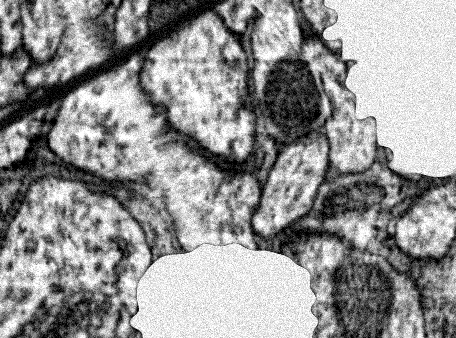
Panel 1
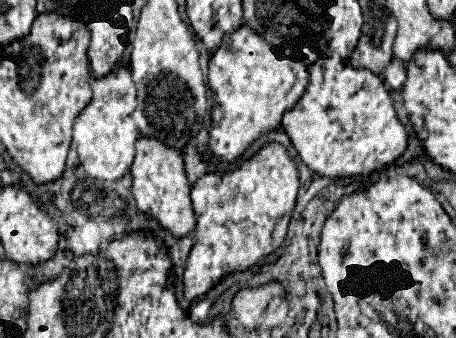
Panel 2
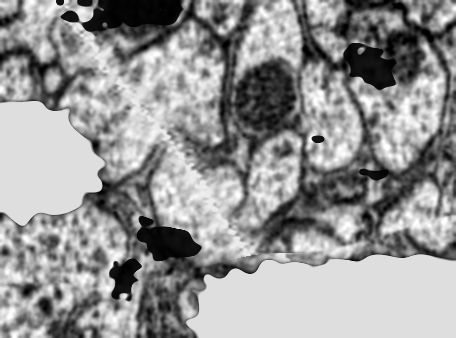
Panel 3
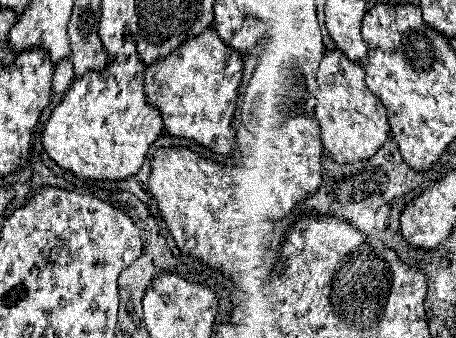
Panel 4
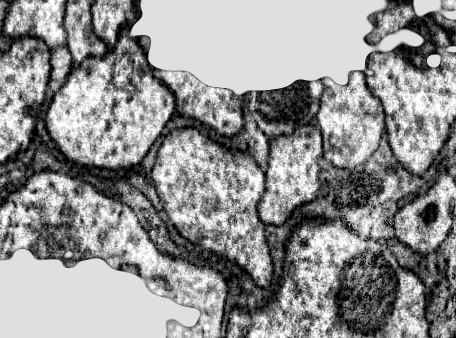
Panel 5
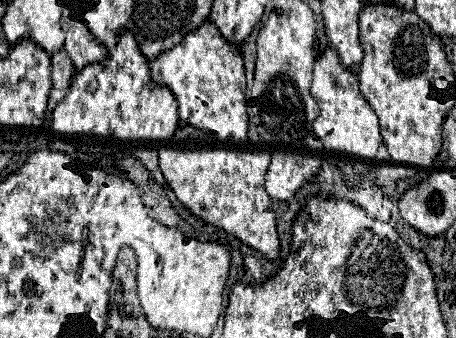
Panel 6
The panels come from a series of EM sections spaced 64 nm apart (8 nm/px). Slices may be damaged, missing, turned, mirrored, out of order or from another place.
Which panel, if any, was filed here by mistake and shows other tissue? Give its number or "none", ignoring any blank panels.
none

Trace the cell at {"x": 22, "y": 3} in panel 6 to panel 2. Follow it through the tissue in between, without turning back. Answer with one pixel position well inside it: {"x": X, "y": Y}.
{"x": 416, "y": 30}

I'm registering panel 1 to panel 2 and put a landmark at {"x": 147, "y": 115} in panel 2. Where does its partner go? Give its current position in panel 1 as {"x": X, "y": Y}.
{"x": 314, "y": 104}

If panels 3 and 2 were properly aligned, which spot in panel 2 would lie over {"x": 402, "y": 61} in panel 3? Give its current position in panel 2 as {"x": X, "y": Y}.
{"x": 33, "y": 66}

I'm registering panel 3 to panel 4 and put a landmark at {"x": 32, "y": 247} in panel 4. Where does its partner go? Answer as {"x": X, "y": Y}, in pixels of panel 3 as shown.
{"x": 20, "y": 246}

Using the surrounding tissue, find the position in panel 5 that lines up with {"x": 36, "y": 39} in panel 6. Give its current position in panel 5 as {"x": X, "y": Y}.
{"x": 39, "y": 31}

